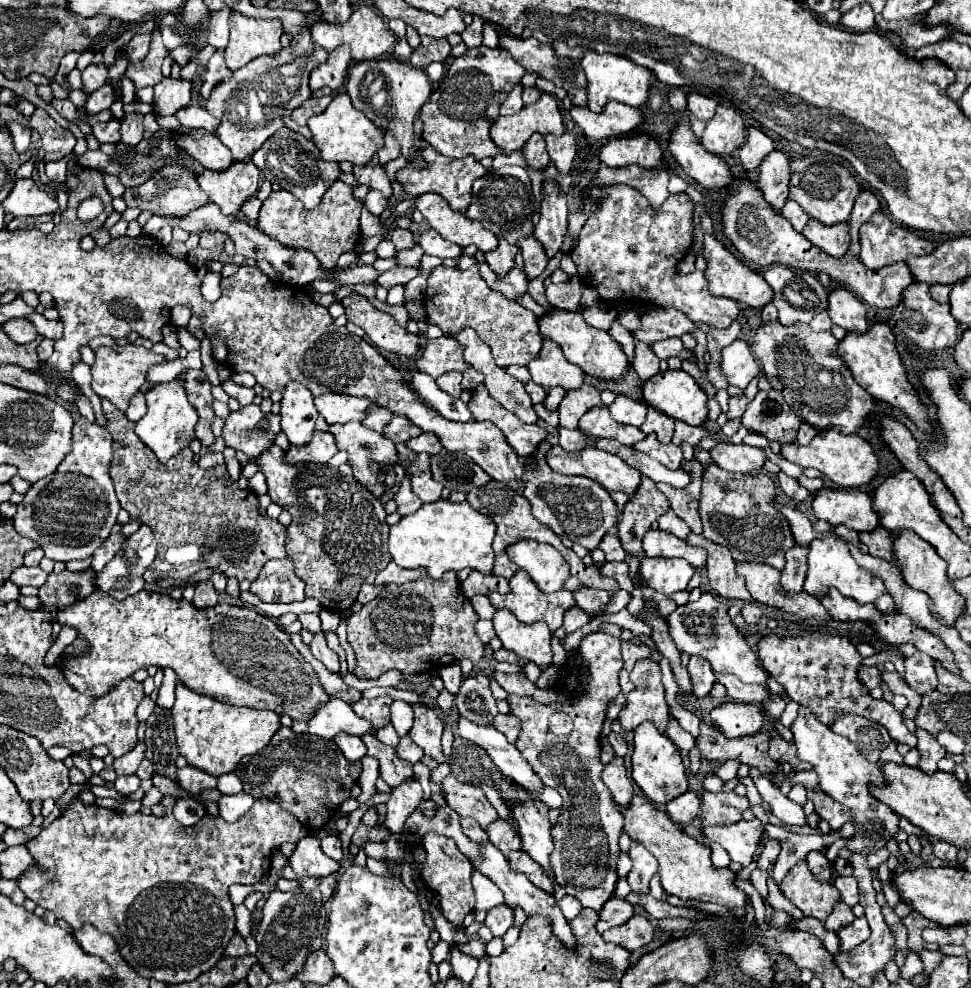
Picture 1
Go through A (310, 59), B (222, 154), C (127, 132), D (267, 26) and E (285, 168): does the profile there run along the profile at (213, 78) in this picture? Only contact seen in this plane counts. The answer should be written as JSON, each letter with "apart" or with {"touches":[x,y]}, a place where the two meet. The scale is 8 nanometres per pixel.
{"A":{"touches":[217,85]},"B":"apart","C":"apart","D":{"touches":[225,63]},"E":"apart"}

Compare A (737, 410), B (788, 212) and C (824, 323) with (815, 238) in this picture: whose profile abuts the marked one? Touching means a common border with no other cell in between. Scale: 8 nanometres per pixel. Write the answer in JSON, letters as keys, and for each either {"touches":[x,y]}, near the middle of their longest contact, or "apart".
{"A":"apart","B":{"touches":[805,225]},"C":"apart"}

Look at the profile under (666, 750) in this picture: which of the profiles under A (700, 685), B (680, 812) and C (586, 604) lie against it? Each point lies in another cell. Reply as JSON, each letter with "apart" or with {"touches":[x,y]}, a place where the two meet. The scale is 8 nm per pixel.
{"A":"apart","B":{"touches":[676,796]},"C":"apart"}

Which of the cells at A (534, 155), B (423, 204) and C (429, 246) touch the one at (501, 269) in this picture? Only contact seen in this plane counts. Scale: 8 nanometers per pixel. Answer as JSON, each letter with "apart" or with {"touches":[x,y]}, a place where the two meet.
{"A":"apart","B":{"touches":[494,248]},"C":"apart"}

